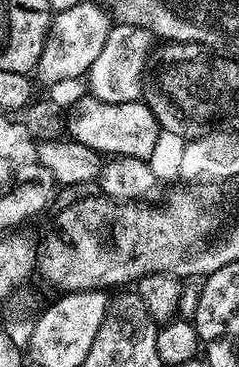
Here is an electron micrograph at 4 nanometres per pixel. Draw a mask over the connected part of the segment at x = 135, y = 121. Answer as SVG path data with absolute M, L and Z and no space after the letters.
M94 97L79 99L66 112L66 134L81 145L98 151L107 157L128 155L138 159L150 160L155 146L159 143L161 128L153 112L142 101L133 103L106 103Z

